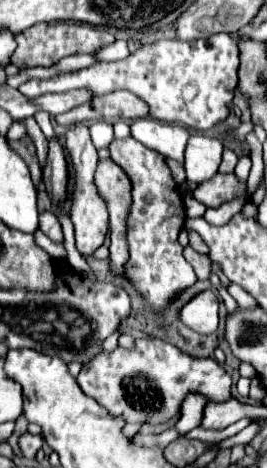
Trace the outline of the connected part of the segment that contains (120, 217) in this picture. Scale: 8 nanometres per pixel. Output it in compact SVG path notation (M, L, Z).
M99 160L95 172L95 186L101 198L107 202L111 224L109 246L109 270L113 276L127 278L123 264L127 264L127 214L131 212L131 180L123 174L123 168L113 160Z

